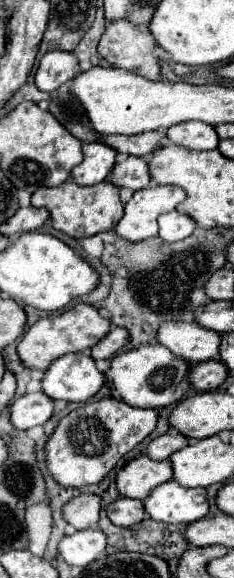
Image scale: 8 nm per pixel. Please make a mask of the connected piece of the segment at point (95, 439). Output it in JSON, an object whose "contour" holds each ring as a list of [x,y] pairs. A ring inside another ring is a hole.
{"contour":[[[103,398],[99,402],[89,402],[83,408],[67,414],[53,436],[49,438],[47,450],[47,468],[53,478],[63,486],[83,488],[99,484],[119,462],[121,456],[131,452],[141,444],[157,426],[157,410],[141,410],[125,404],[117,398]],[[91,444],[93,452],[87,454],[85,446]]]}

